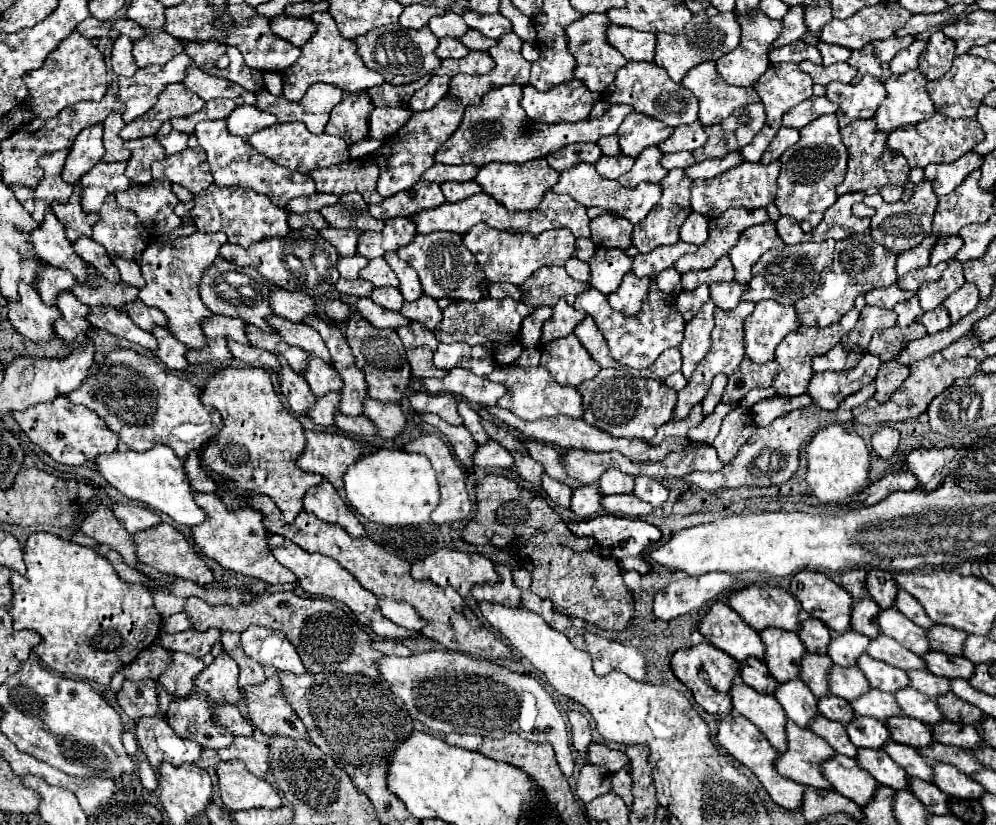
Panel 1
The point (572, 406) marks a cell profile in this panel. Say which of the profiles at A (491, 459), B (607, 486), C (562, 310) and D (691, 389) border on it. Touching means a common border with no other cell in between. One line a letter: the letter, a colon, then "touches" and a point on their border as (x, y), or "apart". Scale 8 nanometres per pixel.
A: apart
B: apart
C: apart
D: apart

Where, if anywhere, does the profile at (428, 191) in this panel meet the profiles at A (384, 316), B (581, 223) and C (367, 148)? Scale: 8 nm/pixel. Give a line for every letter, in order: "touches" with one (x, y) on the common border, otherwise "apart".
A: apart
B: touches (430, 208)
C: apart

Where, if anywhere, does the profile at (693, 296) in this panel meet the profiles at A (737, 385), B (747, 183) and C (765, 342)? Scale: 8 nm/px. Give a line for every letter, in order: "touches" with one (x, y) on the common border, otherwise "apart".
A: apart
B: apart
C: apart

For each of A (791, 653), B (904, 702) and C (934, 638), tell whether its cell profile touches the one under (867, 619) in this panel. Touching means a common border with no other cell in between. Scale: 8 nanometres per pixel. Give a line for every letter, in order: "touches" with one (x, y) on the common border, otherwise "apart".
A: apart
B: apart
C: apart

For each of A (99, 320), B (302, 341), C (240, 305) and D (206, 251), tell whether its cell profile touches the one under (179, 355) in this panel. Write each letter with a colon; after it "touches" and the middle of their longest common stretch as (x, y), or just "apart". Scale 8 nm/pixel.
A: touches (156, 340)
B: apart
C: apart
D: touches (175, 338)

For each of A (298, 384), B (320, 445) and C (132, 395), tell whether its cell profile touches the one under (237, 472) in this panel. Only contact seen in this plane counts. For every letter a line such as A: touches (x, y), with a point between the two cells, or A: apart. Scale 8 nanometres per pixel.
A: touches (290, 410)
B: touches (308, 471)
C: touches (217, 411)

